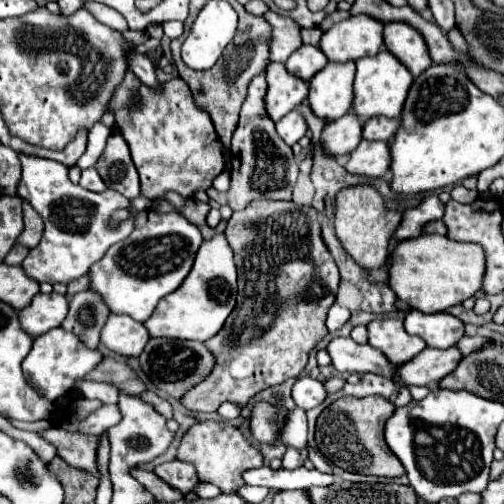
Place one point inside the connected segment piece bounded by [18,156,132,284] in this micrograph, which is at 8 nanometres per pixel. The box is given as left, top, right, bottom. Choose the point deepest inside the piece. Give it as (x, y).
(78, 227)

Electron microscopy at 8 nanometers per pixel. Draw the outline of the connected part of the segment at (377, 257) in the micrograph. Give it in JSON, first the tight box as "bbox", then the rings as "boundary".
{"bbox":[334,186,402,270],"boundary":[[[370,186],[344,188],[336,196],[336,220],[334,230],[342,248],[352,256],[352,260],[364,270],[378,270],[390,258],[390,238],[400,226],[402,216],[396,210],[386,210],[382,196]]]}

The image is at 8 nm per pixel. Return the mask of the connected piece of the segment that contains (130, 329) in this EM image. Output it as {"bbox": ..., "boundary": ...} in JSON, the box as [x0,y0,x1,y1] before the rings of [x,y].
{"bbox":[100,314,148,356],"boundary":[[[110,314],[102,328],[100,342],[118,356],[138,356],[148,342],[148,334],[140,322]]]}

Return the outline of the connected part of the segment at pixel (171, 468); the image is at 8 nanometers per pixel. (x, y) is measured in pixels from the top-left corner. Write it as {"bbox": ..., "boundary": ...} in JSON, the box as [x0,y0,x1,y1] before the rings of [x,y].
{"bbox":[154,460,198,494],"boundary":[[[172,460],[154,468],[154,474],[164,480],[168,486],[178,488],[182,494],[192,490],[198,484],[198,474],[192,464],[182,460]]]}

